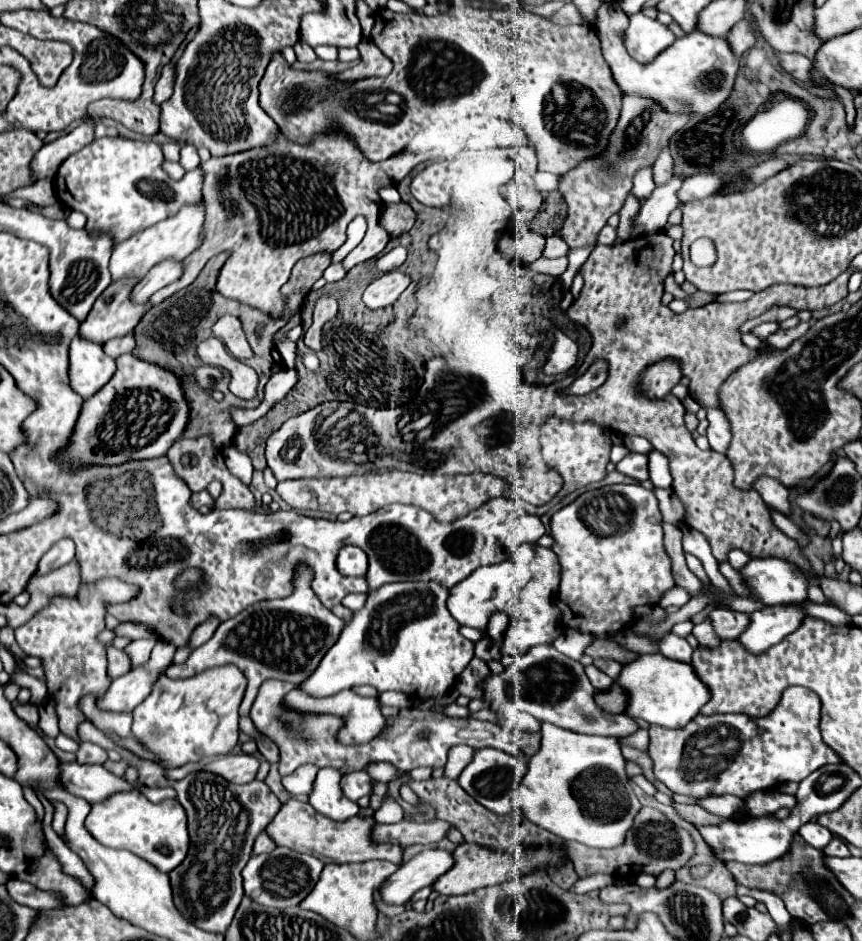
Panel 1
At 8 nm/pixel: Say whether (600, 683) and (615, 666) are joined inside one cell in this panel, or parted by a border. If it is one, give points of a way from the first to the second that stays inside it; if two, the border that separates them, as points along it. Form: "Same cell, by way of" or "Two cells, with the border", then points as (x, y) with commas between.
Two cells, with the border (594, 664), (596, 665), (596, 668), (599, 668), (601, 669), (601, 671), (604, 671), (610, 678), (612, 678), (612, 680), (614, 680)

